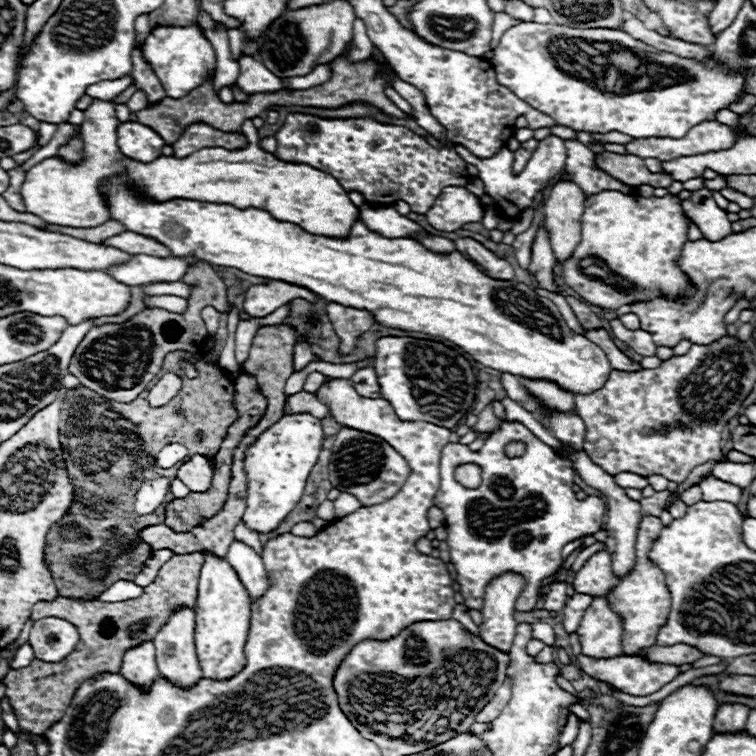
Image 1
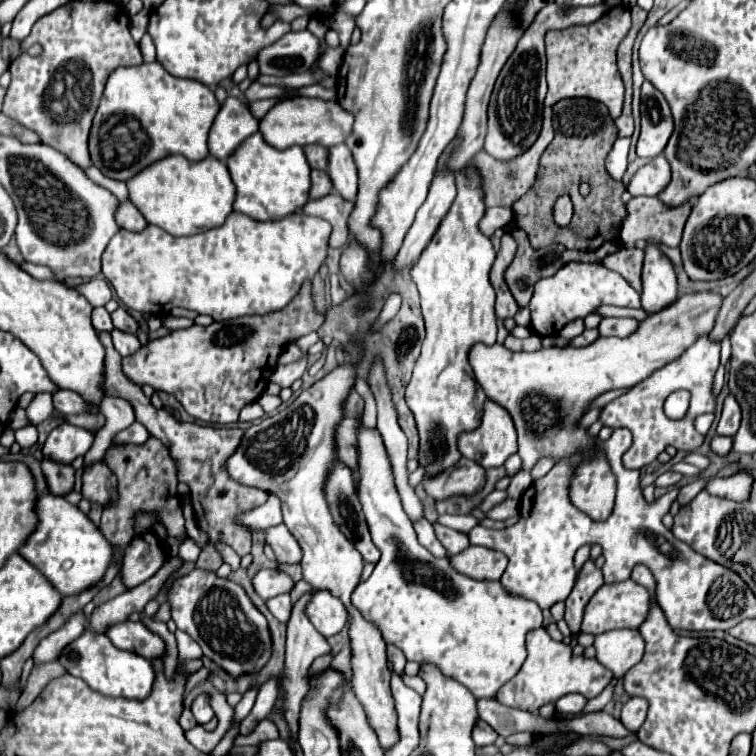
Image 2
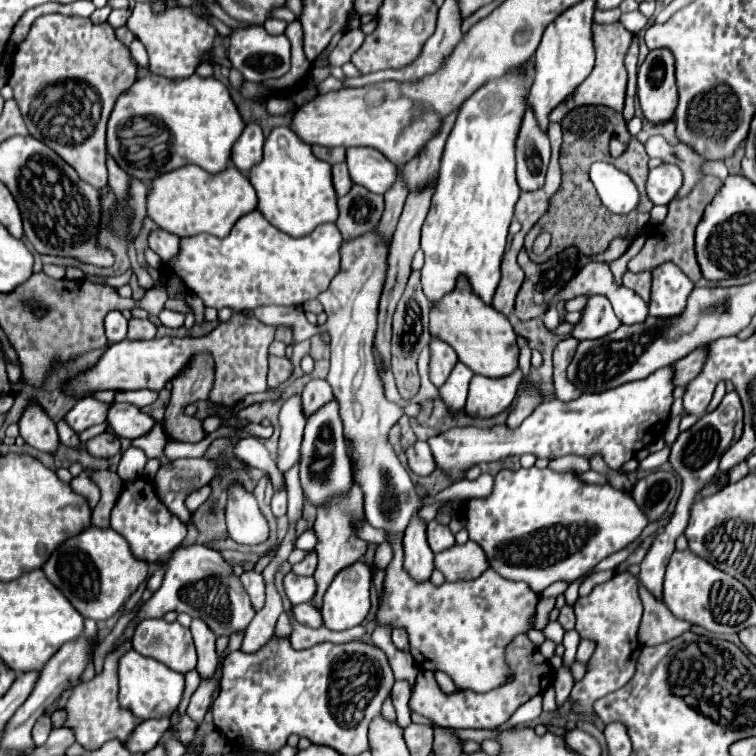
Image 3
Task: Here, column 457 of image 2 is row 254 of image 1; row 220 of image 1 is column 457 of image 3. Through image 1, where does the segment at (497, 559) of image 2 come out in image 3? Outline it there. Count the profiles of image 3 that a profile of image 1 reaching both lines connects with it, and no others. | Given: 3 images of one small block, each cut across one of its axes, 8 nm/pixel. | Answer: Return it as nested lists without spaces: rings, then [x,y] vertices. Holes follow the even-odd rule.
[[[468,540],[462,546],[456,544],[448,550],[438,552],[434,564],[448,582],[478,578],[490,566],[484,550],[472,540]]]

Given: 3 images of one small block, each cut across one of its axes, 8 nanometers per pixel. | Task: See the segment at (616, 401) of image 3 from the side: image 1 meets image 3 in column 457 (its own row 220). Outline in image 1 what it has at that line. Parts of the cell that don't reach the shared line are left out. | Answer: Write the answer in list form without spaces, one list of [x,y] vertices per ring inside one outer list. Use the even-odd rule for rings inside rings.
[[[458,186],[444,188],[436,198],[432,210],[426,212],[428,224],[444,232],[454,232],[468,222],[480,222],[482,216],[484,206],[480,204],[480,198]]]

